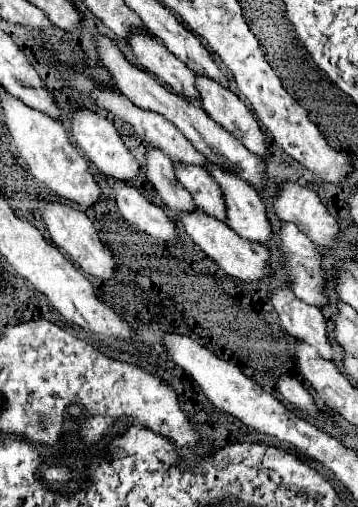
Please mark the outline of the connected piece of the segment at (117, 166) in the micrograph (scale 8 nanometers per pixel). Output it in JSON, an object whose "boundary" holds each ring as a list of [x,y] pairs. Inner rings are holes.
{"boundary":[[[79,108],[73,112],[71,128],[73,128],[73,142],[85,152],[85,156],[97,166],[97,170],[101,174],[105,174],[105,176],[109,174],[109,178],[117,178],[121,182],[131,182],[133,178],[139,176],[141,166],[139,166],[137,158],[125,148],[117,130],[113,128],[113,124],[105,116],[91,112],[91,110],[85,110],[85,108]]]}

